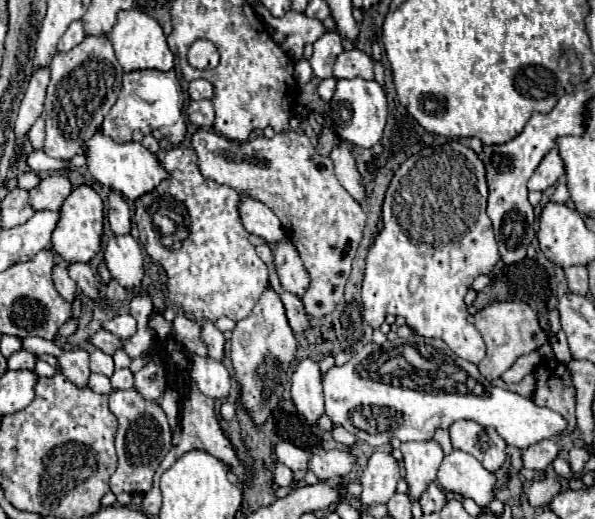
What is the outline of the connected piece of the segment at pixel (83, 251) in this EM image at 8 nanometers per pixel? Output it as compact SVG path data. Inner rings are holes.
M79 186L71 192L71 196L61 206L61 220L53 232L53 250L67 262L89 262L101 250L101 236L103 236L103 200L101 196L89 188Z

